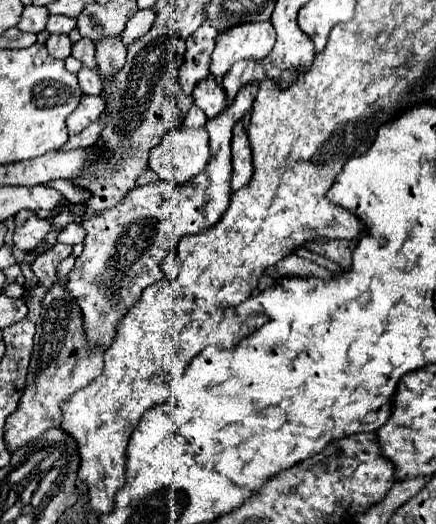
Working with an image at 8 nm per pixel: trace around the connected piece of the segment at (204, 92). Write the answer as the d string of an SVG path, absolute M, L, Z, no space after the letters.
M207 77L207 79L199 81L199 85L193 91L193 99L195 99L195 105L209 119L213 119L215 115L219 115L225 109L225 105L227 105L227 93L225 93L225 89L213 77Z

